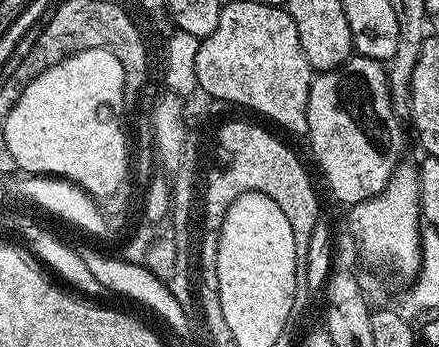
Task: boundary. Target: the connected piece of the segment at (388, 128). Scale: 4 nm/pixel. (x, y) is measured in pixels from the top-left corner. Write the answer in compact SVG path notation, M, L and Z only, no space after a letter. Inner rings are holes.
M352 55L335 69L322 70L312 80L307 104L307 132L311 137L311 149L319 160L319 169L331 188L331 193L347 207L375 197L387 186L393 171L404 160L403 148L407 145L407 133L403 130L400 110L393 103L391 88L387 82L384 62L368 57Z

